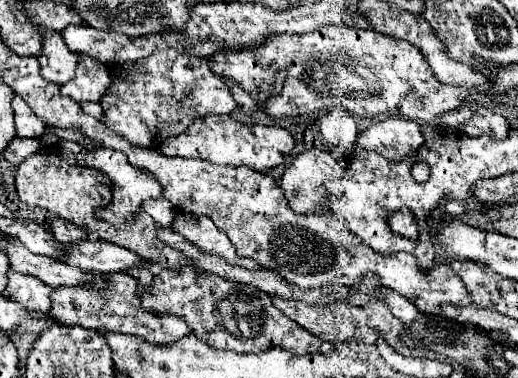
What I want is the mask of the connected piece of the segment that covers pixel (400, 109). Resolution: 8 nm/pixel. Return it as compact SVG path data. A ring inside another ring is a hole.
M326 25L302 35L270 35L260 47L216 53L210 59L210 69L250 91L262 103L260 111L276 119L322 107L344 107L360 117L402 115L418 123L434 123L438 115L446 113L444 83L434 79L422 53L406 41L390 39L372 29ZM278 71L286 71L284 87L278 95L270 95Z

